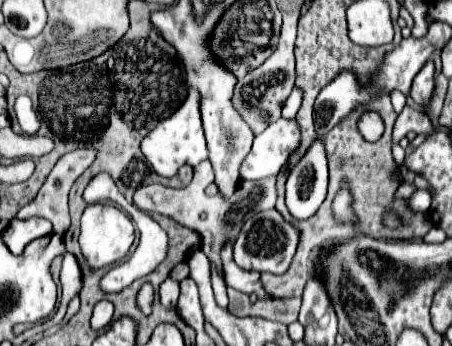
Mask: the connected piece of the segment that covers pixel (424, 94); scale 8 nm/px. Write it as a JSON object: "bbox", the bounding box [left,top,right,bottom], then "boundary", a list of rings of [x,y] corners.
{"bbox":[410,60,434,106],"boundary":[[[428,60],[422,70],[416,74],[412,88],[410,88],[410,98],[420,104],[426,106],[430,102],[430,96],[434,92],[434,62]]]}

